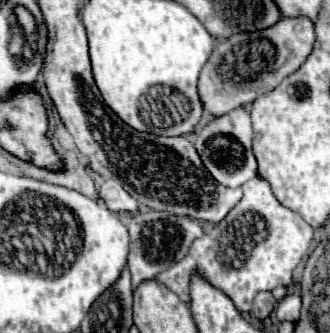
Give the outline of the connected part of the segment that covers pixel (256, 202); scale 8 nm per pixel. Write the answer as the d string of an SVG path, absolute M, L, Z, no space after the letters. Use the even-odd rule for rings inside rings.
M256 176L246 182L242 190L244 196L238 206L234 206L232 212L202 238L194 240L182 262L176 262L168 270L156 274L152 280L170 288L182 302L190 304L190 280L196 272L214 288L222 290L234 302L238 312L250 312L252 298L258 292L272 290L276 286L288 286L292 282L292 270L298 266L310 246L314 228L306 224L296 212L284 208L274 198L266 180ZM242 248L252 248L248 254L244 254L244 260L238 258L238 250L242 252Z

